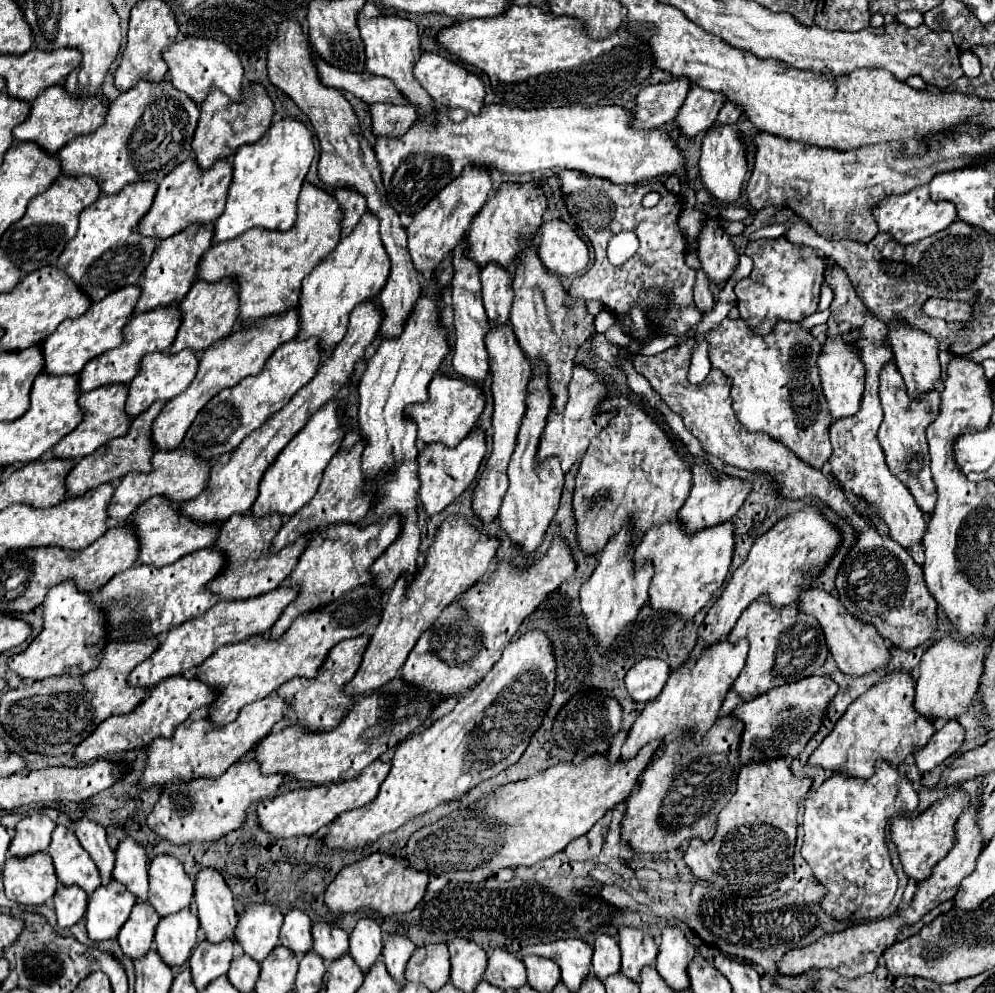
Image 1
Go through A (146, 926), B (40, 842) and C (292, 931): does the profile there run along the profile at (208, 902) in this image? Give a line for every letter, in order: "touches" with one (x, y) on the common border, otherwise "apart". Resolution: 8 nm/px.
A: apart
B: apart
C: apart

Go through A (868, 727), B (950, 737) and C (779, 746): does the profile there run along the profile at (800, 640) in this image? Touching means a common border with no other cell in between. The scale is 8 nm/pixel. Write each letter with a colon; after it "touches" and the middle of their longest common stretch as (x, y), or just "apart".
A: apart
B: apart
C: touches (784, 684)

